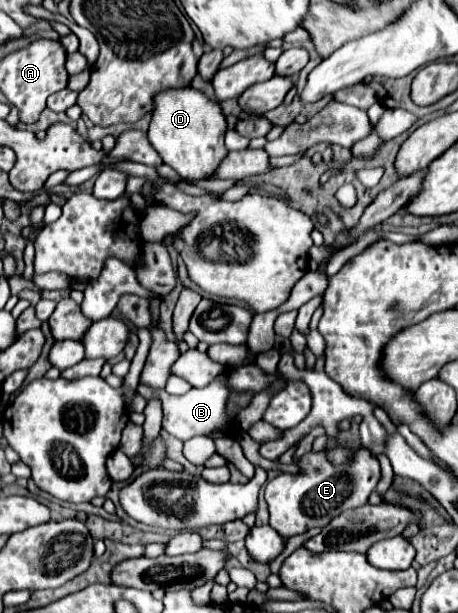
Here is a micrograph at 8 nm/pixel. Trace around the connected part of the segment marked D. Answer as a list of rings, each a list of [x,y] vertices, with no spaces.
[[[191,87],[167,89],[155,97],[153,119],[149,125],[149,143],[159,153],[163,163],[177,171],[185,183],[213,177],[221,159],[228,153],[227,147],[223,145],[225,131],[227,121],[219,103],[209,101],[201,91]]]

